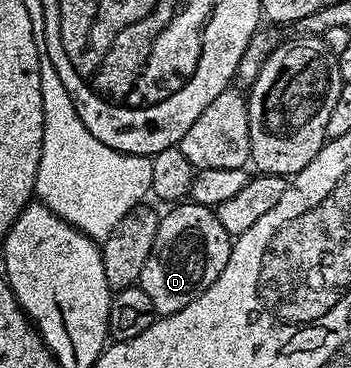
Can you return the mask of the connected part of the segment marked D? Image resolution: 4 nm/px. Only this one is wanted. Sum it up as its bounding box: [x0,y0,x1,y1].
[139,201,231,316]

